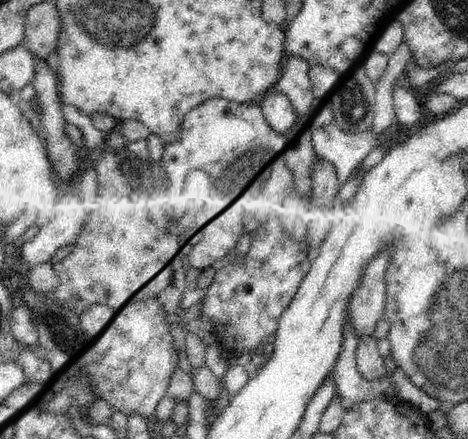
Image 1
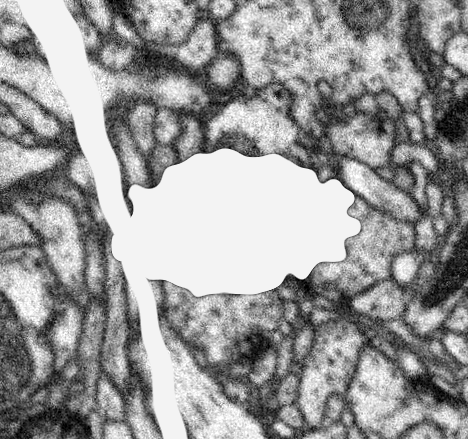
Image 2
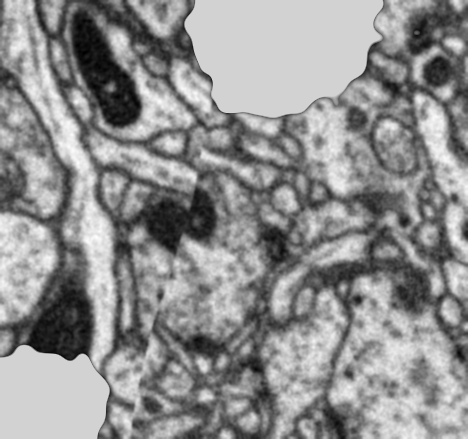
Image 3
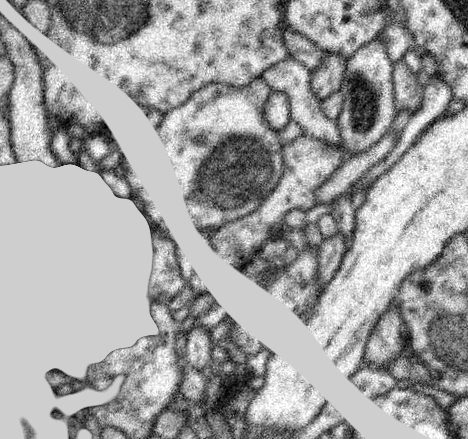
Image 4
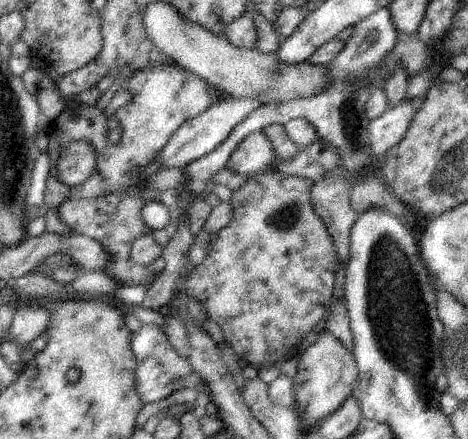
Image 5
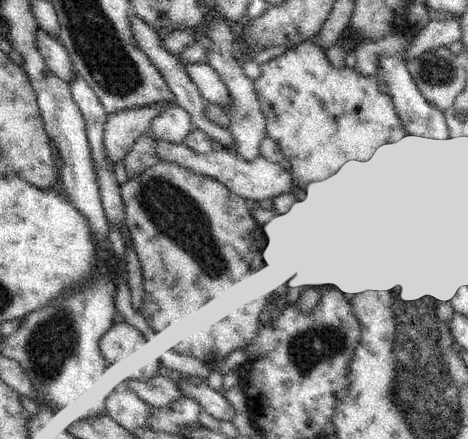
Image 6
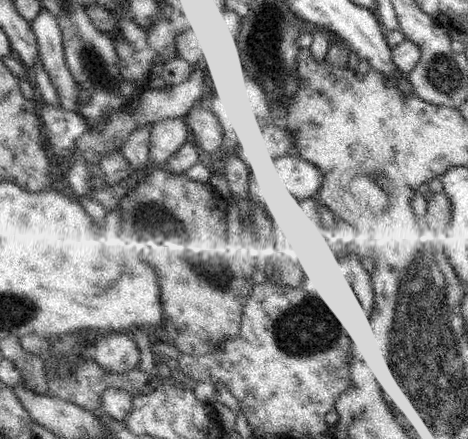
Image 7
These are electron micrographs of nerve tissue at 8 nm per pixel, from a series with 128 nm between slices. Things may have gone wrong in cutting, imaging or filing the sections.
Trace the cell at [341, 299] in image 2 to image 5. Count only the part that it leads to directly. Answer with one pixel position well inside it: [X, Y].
[114, 221]

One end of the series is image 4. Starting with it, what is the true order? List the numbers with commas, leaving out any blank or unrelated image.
4, 1, 2, 5, 3, 6, 7

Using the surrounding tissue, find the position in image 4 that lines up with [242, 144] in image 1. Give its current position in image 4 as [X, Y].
[241, 128]

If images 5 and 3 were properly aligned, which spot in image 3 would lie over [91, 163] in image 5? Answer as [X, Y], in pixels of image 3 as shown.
[379, 151]

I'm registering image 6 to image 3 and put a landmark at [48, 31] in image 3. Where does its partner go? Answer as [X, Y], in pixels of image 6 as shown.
[43, 8]

